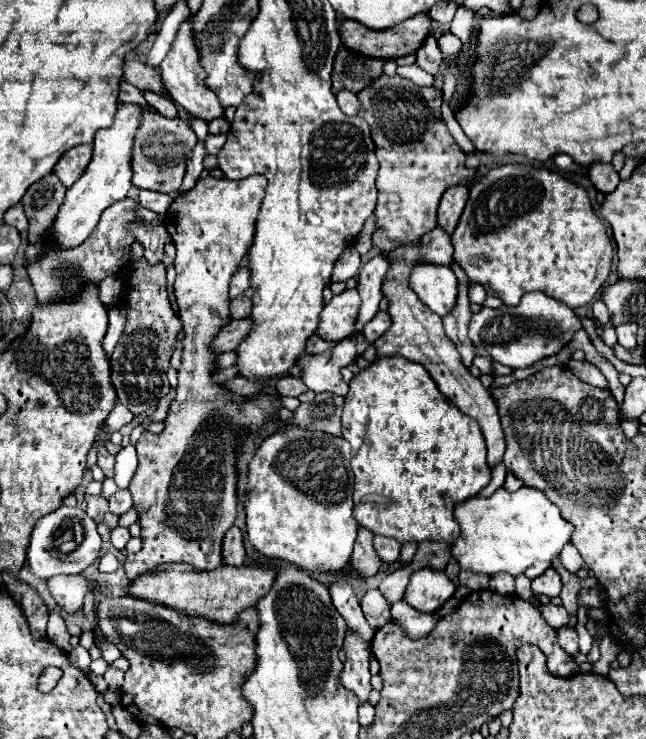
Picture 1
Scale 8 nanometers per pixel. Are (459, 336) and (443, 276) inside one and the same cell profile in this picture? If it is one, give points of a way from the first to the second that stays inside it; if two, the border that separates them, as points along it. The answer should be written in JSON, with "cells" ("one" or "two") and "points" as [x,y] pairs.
{"cells":"two","points":[[442,318],[445,317],[454,308],[458,296],[459,281],[456,277],[456,274],[454,273],[454,271],[452,271],[452,268],[450,266]]}

